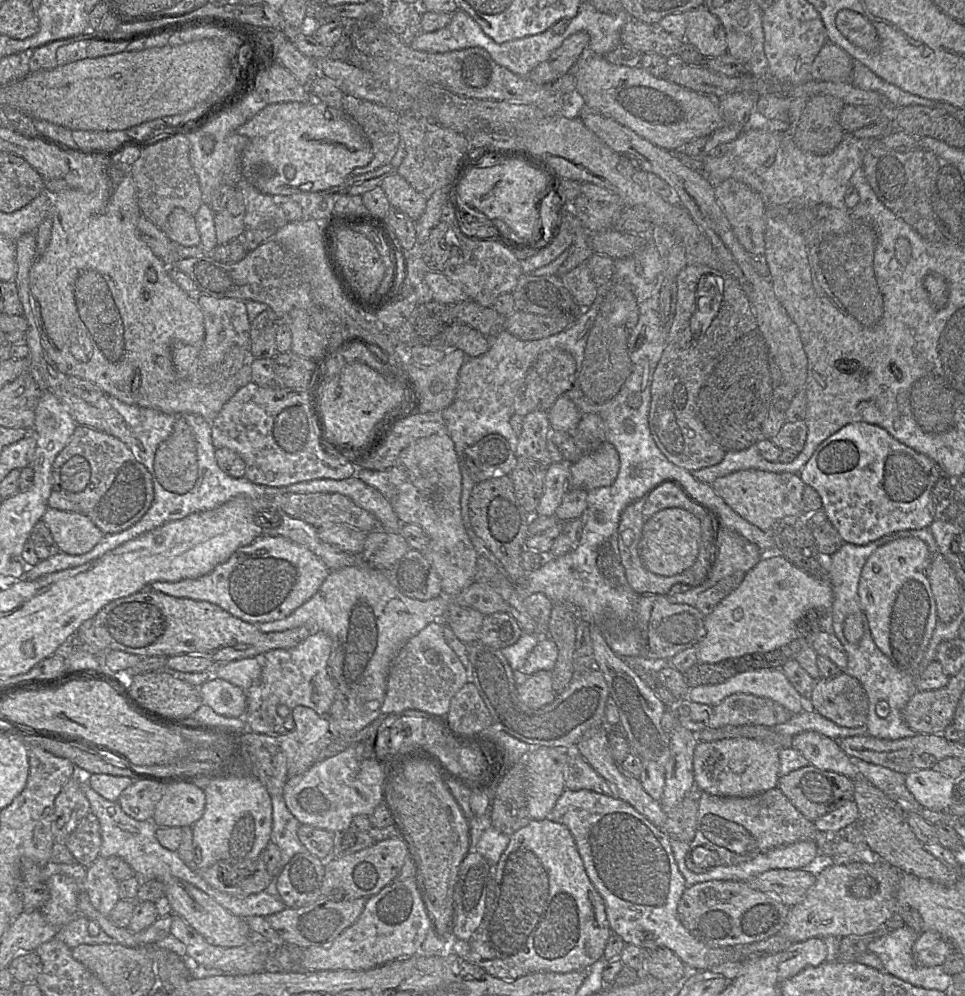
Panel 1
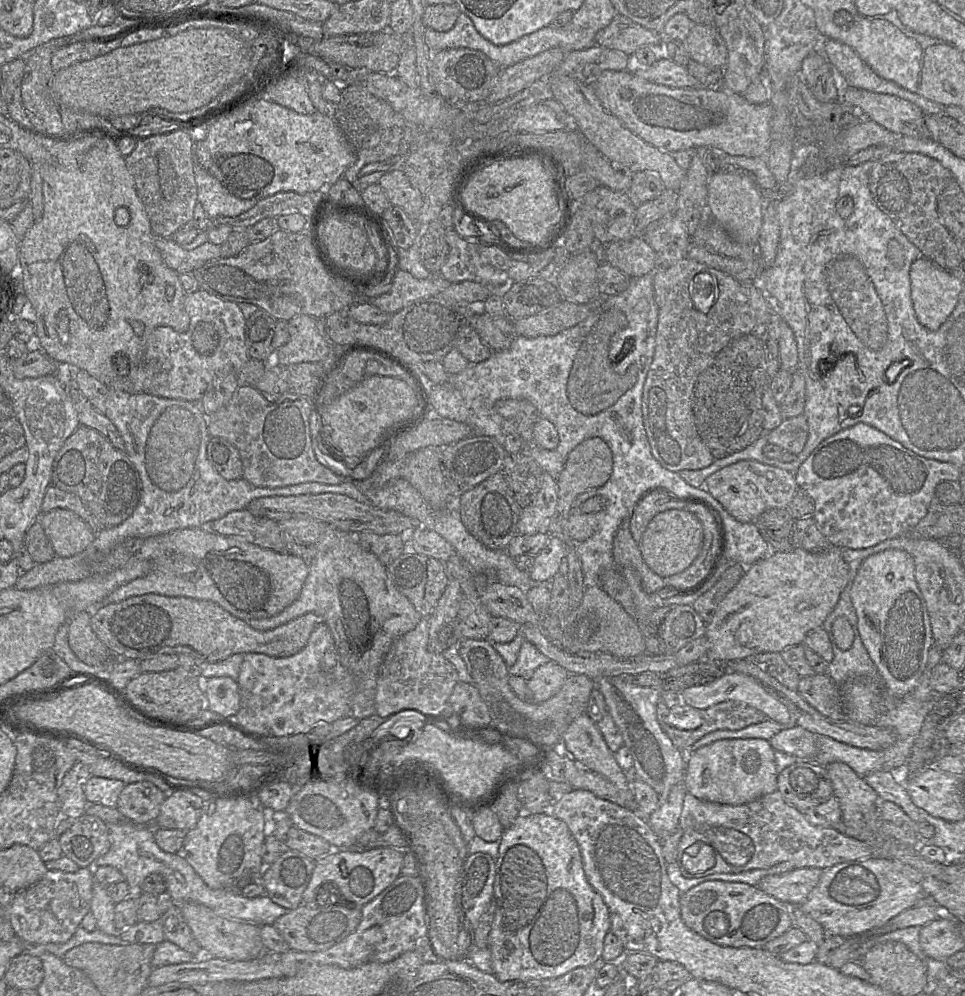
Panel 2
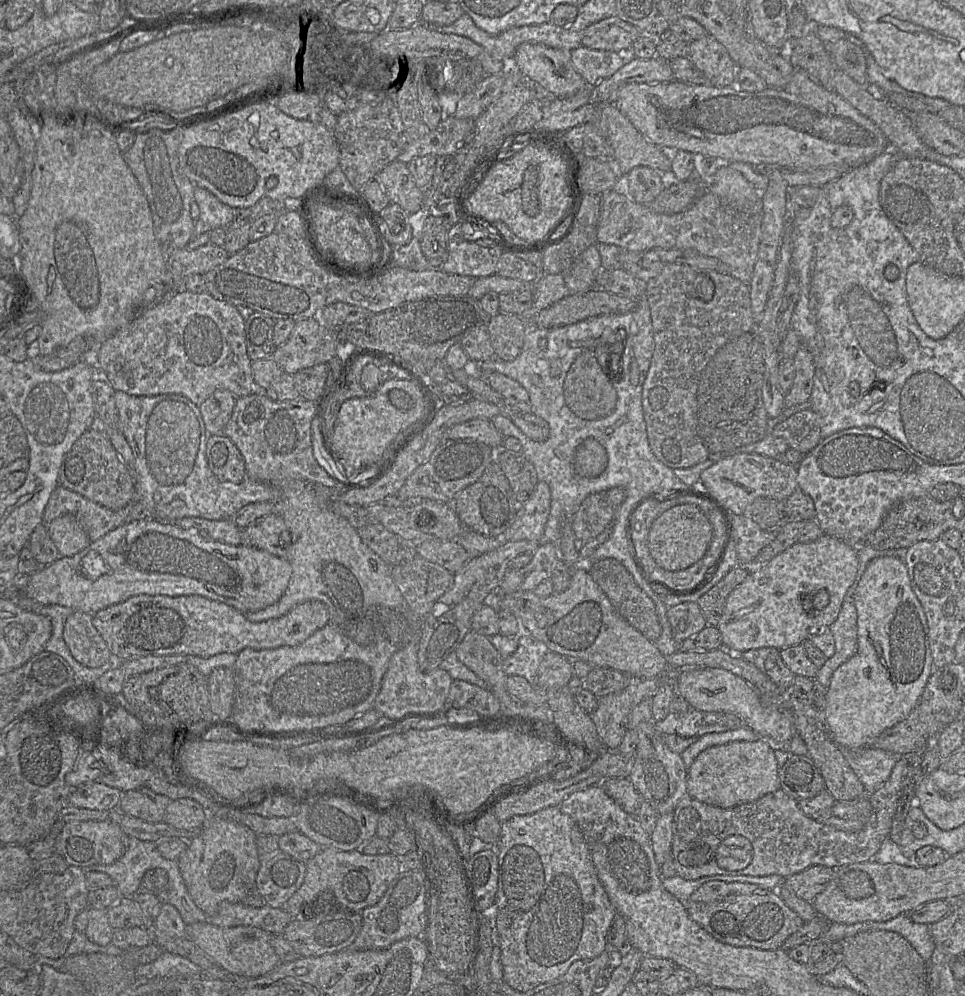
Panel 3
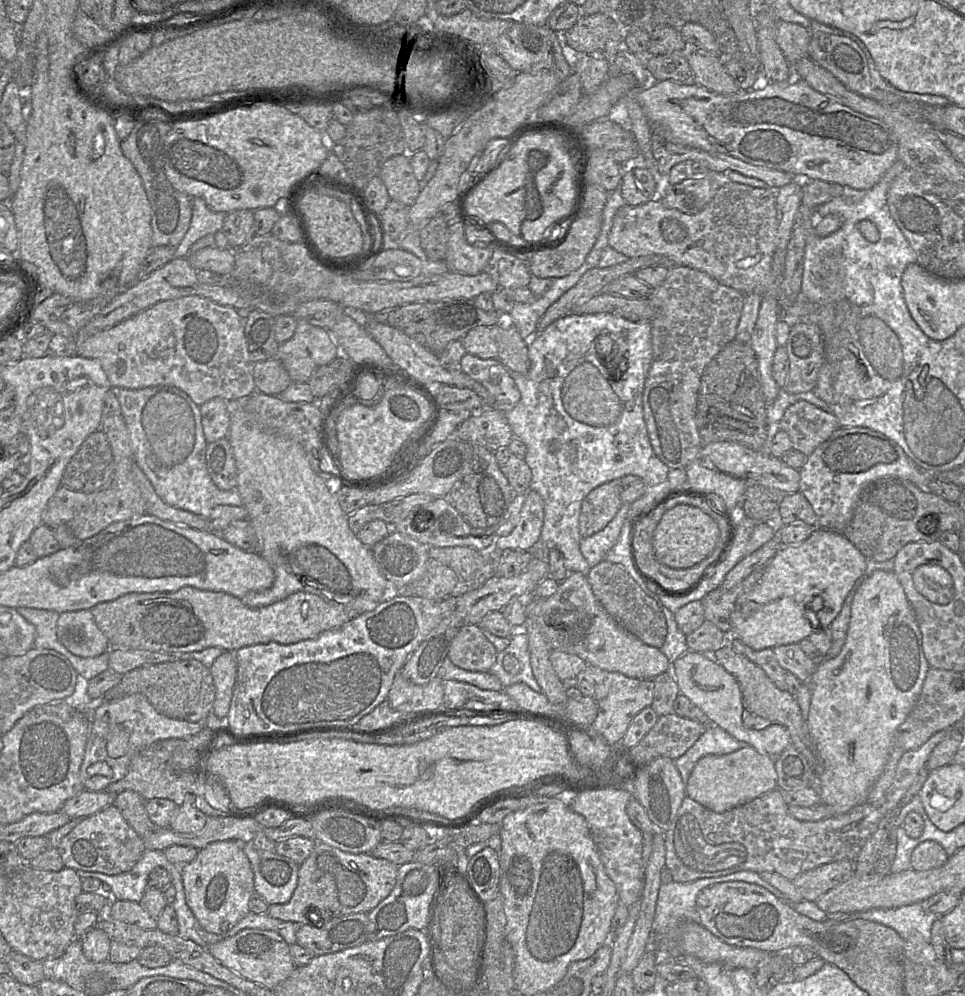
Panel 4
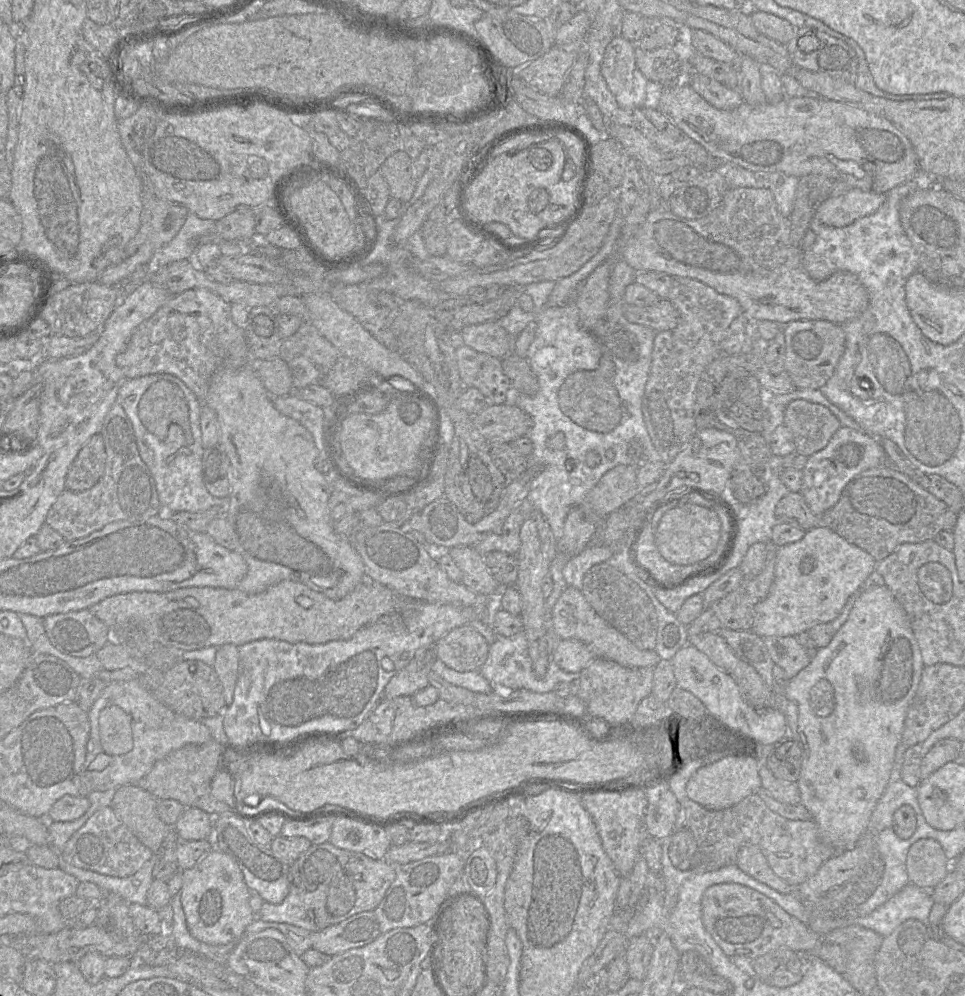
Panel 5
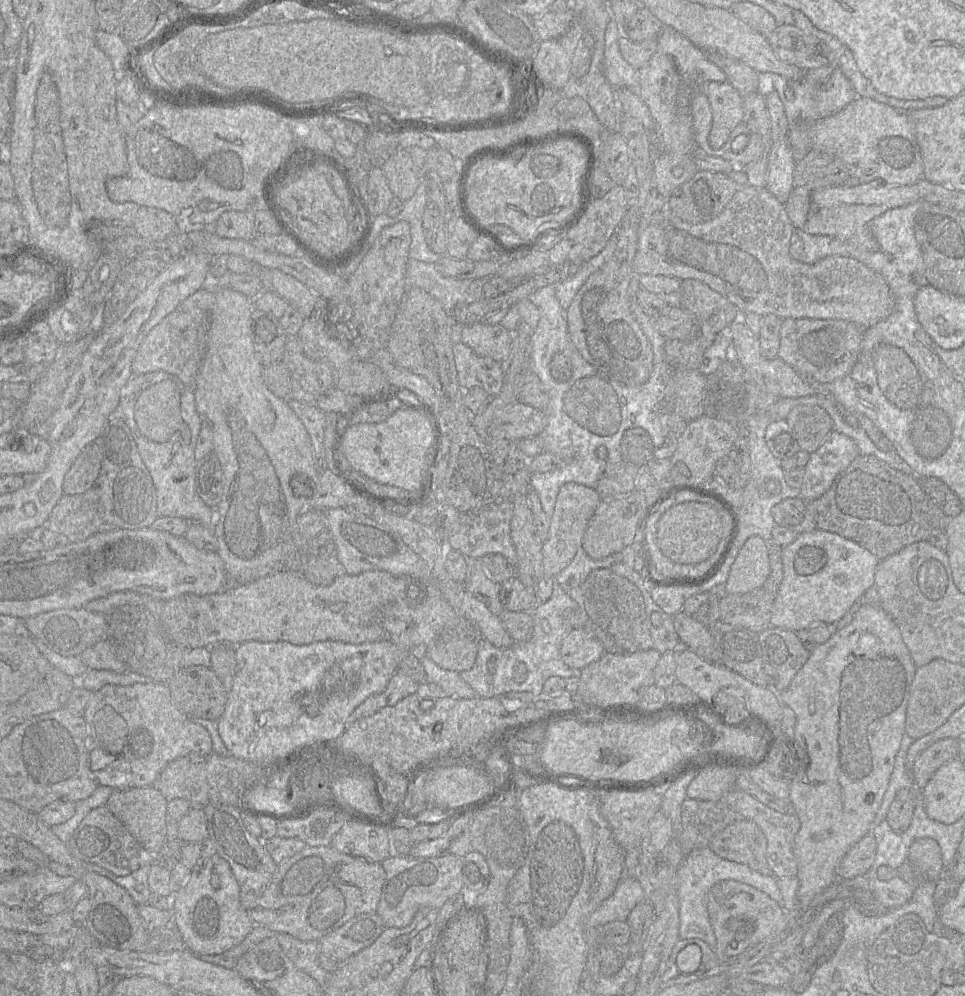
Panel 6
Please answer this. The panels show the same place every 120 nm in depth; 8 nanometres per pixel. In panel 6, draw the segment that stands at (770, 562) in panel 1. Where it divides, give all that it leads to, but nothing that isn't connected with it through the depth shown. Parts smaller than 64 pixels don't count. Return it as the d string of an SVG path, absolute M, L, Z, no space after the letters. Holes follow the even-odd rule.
M815 529L798 534L794 542L782 549L783 579L773 603L771 627L797 632L816 624L835 624L874 585L874 574L879 561L858 543L836 533Z

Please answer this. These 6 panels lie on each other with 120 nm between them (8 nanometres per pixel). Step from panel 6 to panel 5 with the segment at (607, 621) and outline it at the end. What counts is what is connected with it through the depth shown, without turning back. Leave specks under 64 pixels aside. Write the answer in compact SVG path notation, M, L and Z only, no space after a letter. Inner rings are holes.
M606 562L593 566L585 574L582 583L583 596L600 617L624 634L637 648L655 649L657 615L650 598L637 583Z

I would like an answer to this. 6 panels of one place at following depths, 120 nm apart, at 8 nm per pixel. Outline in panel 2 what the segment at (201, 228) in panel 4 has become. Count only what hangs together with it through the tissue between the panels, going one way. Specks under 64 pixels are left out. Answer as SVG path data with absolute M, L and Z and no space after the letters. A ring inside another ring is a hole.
M198 162L194 164L194 172L197 202L203 206L209 224L222 223L219 219L237 217L256 205L255 199L240 199L233 196Z

